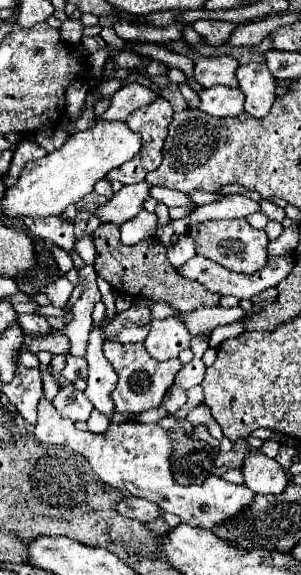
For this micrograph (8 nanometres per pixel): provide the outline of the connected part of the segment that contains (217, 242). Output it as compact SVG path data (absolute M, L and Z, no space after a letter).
M210 219L196 223L188 235L196 243L196 255L202 255L224 269L230 269L234 273L244 273L252 275L258 269L262 269L268 261L268 237L264 229L254 229L246 219Z

